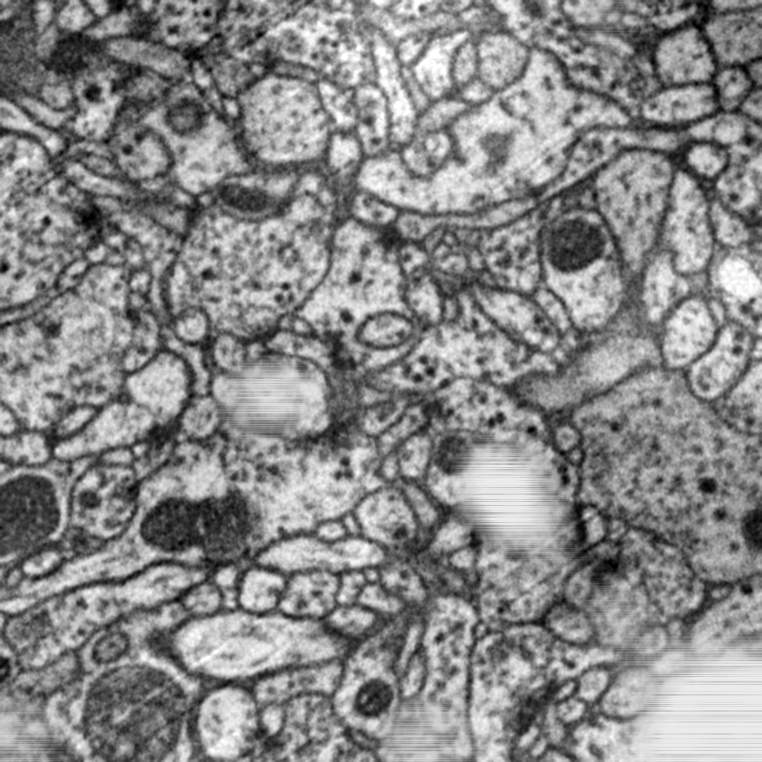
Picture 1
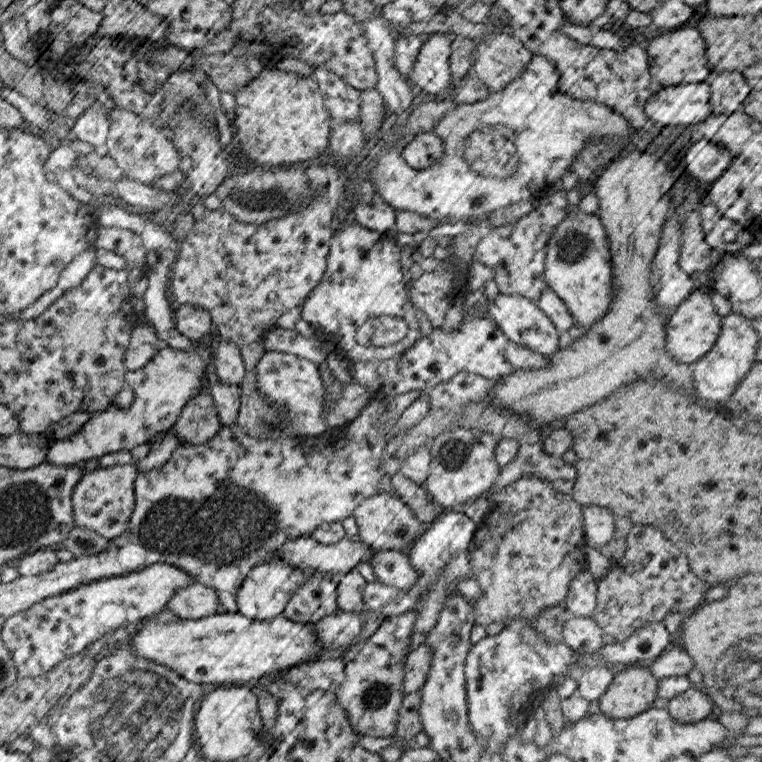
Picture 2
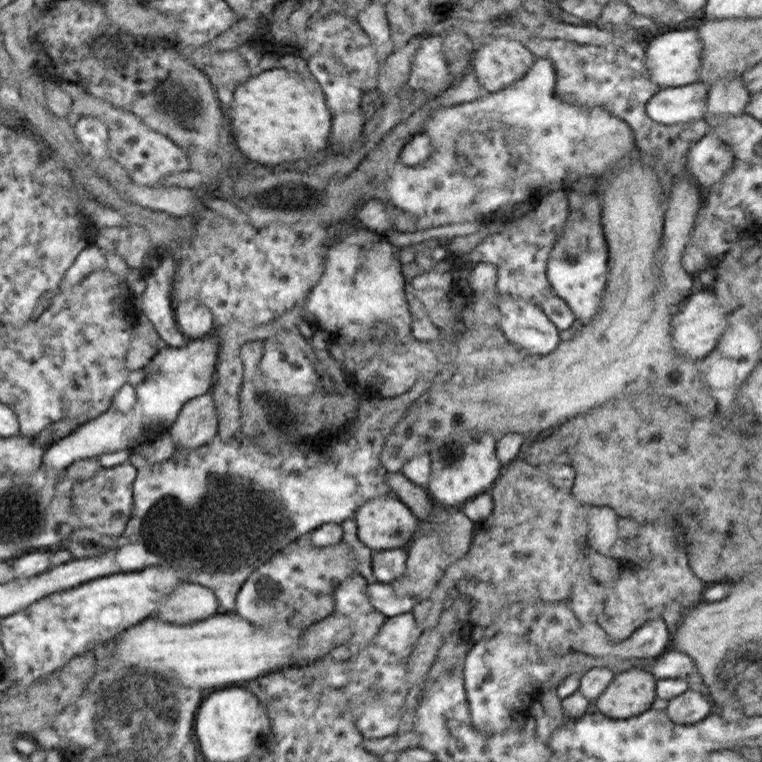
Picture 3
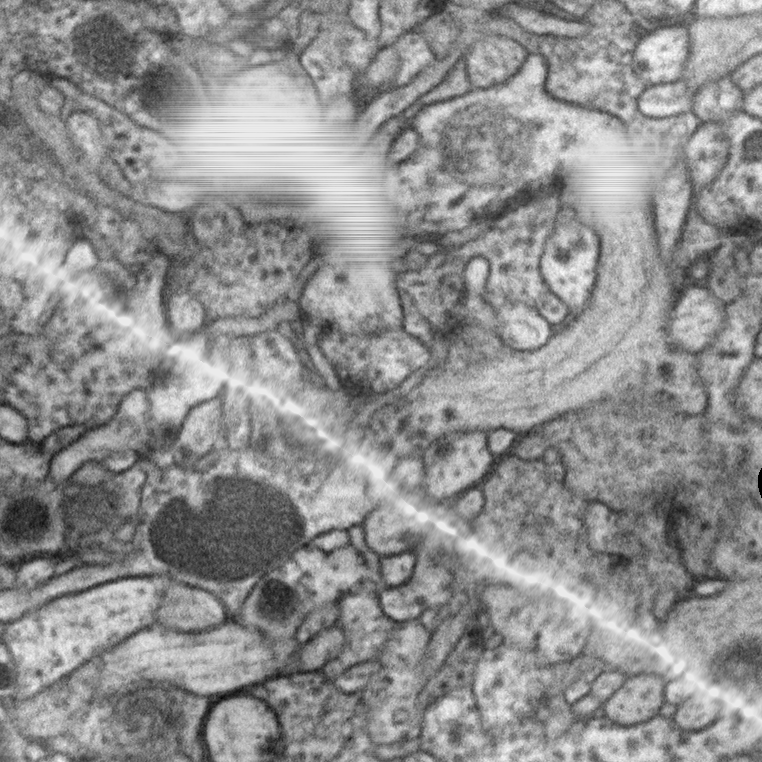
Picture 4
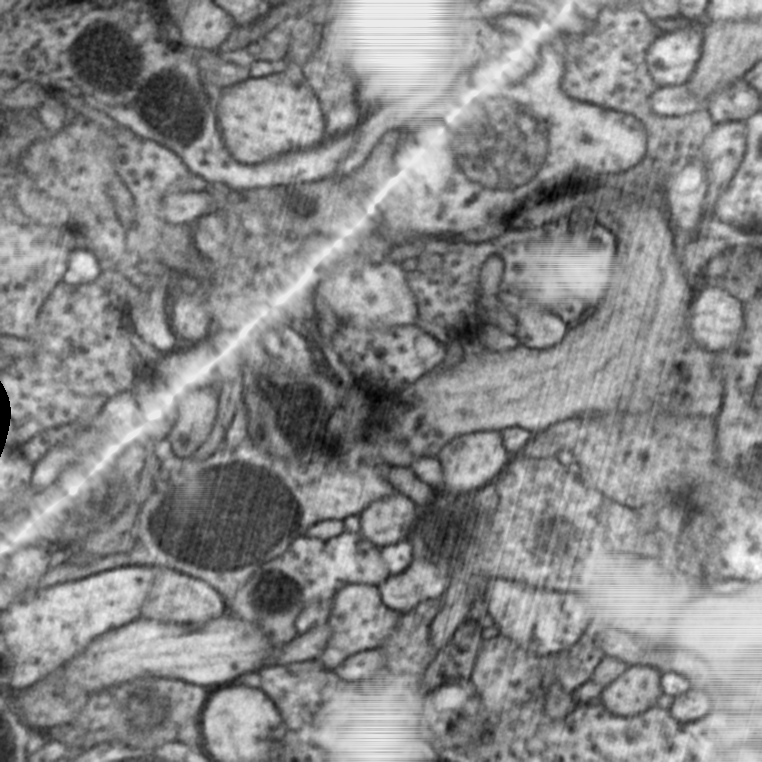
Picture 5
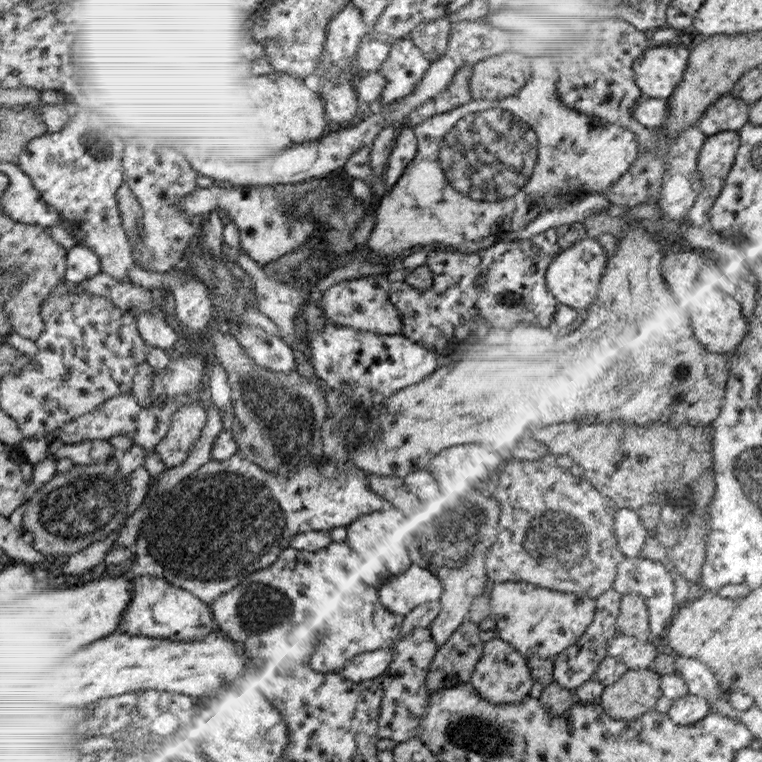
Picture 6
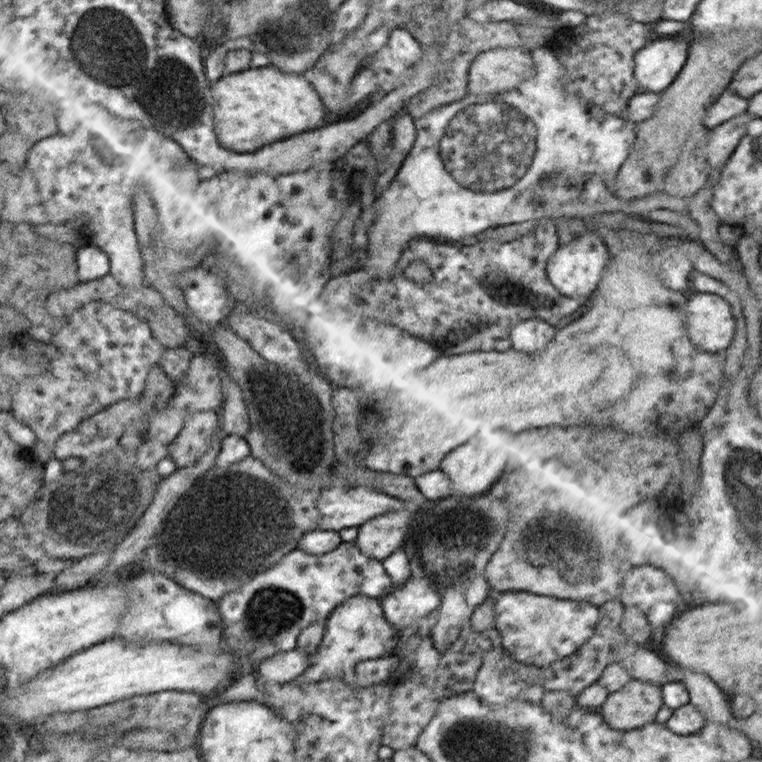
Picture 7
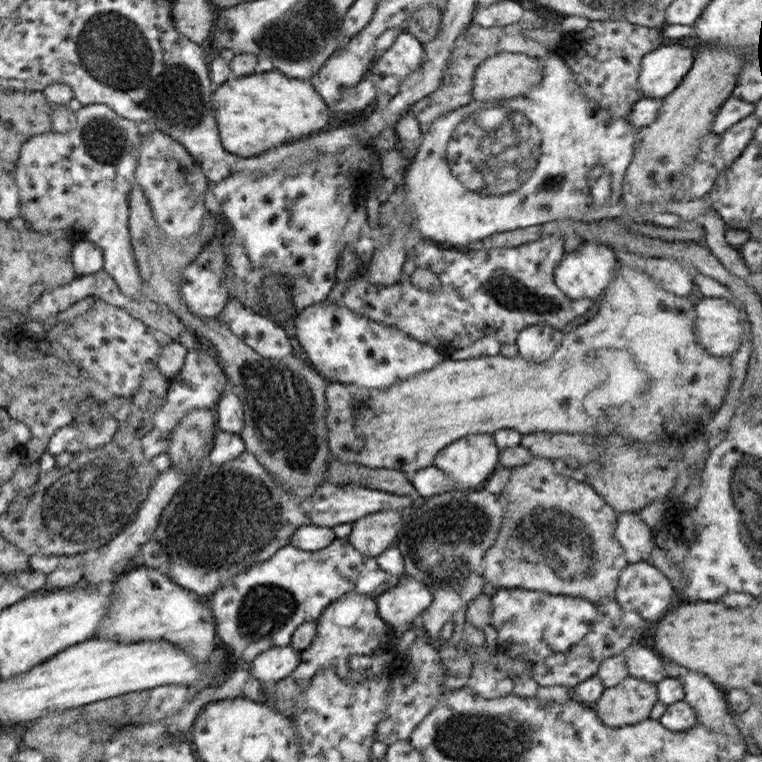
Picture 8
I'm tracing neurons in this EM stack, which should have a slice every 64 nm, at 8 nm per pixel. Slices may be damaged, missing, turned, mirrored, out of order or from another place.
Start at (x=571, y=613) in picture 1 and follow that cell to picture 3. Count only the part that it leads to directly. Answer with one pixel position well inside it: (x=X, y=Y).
(x=590, y=639)

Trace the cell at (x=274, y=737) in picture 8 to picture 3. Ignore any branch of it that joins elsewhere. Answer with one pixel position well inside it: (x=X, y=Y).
(x=231, y=724)

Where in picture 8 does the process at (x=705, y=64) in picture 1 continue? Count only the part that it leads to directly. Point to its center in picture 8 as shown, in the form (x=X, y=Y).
(x=659, y=72)

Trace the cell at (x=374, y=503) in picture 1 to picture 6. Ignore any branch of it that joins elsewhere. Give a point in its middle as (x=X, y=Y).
(x=373, y=536)

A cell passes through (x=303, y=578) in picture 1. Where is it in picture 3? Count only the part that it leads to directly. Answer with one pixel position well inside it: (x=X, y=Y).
(x=313, y=607)

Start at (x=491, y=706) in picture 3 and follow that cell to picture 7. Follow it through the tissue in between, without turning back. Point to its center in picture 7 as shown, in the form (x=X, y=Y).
(x=498, y=683)

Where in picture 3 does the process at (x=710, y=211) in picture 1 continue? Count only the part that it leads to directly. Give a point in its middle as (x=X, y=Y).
(x=713, y=237)

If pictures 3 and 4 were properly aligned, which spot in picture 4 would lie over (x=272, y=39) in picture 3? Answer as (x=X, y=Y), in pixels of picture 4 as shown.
(x=263, y=34)

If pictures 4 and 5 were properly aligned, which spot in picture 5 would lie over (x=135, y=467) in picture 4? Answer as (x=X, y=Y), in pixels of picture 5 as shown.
(x=130, y=453)

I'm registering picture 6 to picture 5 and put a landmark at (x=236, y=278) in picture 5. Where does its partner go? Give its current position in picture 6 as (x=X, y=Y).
(x=237, y=276)

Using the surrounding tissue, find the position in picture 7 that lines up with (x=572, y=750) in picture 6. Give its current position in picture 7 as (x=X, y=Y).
(x=573, y=758)

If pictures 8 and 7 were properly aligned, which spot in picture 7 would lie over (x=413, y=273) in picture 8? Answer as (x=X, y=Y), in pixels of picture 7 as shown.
(x=407, y=269)

